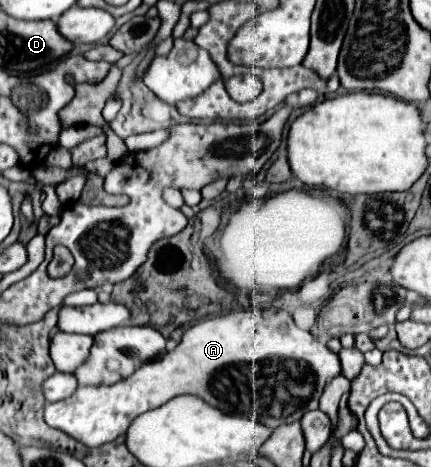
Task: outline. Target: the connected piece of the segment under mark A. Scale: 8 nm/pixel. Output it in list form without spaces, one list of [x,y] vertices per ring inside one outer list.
[[[240,309],[220,317],[198,321],[196,325],[186,329],[182,341],[176,345],[174,351],[168,351],[156,357],[154,361],[144,363],[128,379],[122,379],[120,383],[98,387],[78,385],[78,391],[72,397],[56,403],[46,403],[44,421],[50,427],[68,433],[86,447],[100,447],[104,443],[112,443],[120,435],[126,435],[132,419],[136,419],[140,413],[156,409],[172,397],[184,393],[196,395],[224,413],[244,415],[260,421],[266,427],[278,427],[282,423],[298,421],[304,411],[318,409],[318,399],[322,395],[324,385],[336,375],[340,375],[338,355],[332,353],[324,343],[320,343],[310,331],[300,329],[288,311]]]

